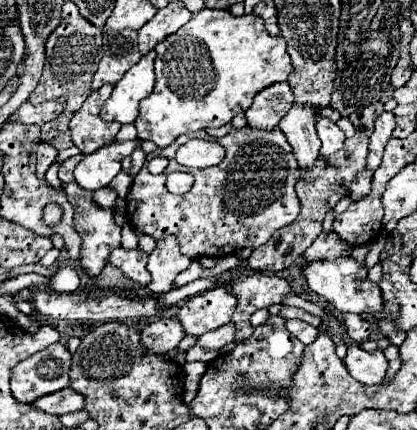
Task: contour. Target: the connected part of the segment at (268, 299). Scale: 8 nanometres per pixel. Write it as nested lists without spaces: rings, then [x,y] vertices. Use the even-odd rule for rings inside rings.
[[[251,273],[249,277],[247,275],[233,277],[227,289],[231,289],[239,299],[239,305],[231,319],[237,325],[237,341],[245,341],[247,337],[251,337],[249,317],[257,309],[277,305],[281,303],[285,295],[293,293],[285,279],[267,275],[267,273]]]

